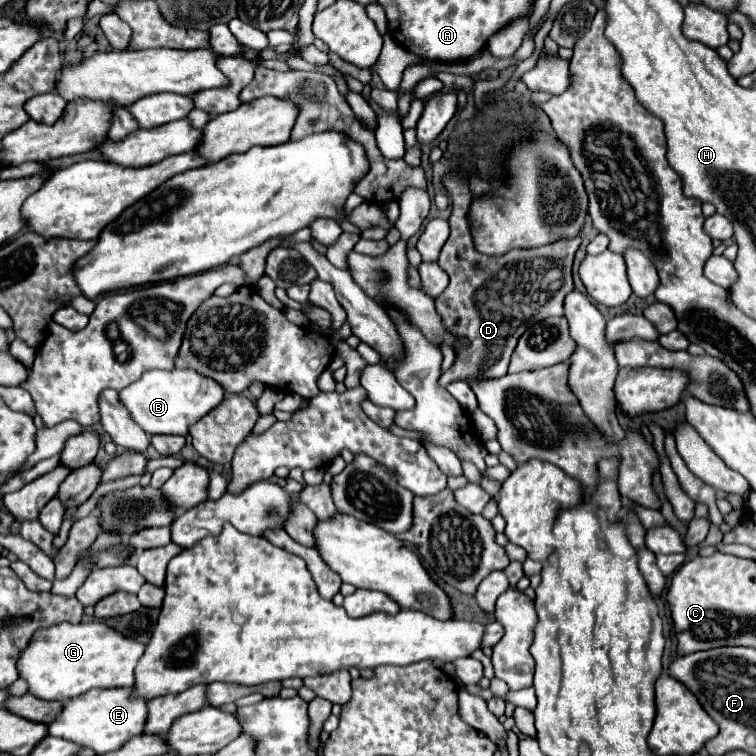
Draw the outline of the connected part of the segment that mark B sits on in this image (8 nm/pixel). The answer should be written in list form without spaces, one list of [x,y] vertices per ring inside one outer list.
[[[174,368],[174,370],[150,370],[144,372],[140,380],[136,380],[134,384],[130,384],[128,388],[124,388],[120,392],[120,400],[126,404],[126,408],[132,414],[132,420],[138,422],[138,426],[146,432],[146,434],[180,434],[186,436],[188,430],[194,422],[198,422],[206,412],[210,412],[212,408],[216,408],[226,396],[226,390],[222,388],[222,384],[218,384],[216,380],[210,380],[206,376],[202,376],[200,372],[194,372],[192,368]]]

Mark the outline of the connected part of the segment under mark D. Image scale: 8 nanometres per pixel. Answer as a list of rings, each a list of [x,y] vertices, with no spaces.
[[[458,170],[446,172],[442,184],[452,196],[452,214],[448,220],[450,236],[440,252],[438,264],[450,276],[450,284],[436,300],[436,310],[444,328],[456,338],[466,338],[470,346],[456,354],[454,364],[442,374],[440,386],[448,386],[454,380],[470,384],[474,380],[500,378],[508,372],[510,356],[524,330],[540,320],[564,314],[564,298],[574,290],[572,260],[582,240],[576,236],[542,248],[510,250],[506,256],[480,254],[474,248],[466,220],[472,202],[466,176]]]

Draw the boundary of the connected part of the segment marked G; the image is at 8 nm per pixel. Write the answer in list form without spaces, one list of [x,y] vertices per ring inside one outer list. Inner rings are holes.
[[[80,622],[80,624],[54,624],[52,628],[38,630],[28,648],[22,652],[18,660],[18,672],[28,682],[30,692],[42,700],[70,700],[88,692],[90,688],[118,688],[118,686],[134,686],[134,666],[138,658],[144,654],[146,644],[138,640],[130,640],[122,636],[122,632],[106,626],[104,622]]]

